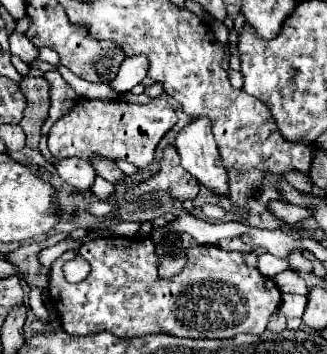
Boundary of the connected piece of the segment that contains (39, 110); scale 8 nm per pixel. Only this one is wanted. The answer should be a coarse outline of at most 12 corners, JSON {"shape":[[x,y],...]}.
{"shape":[[24,77],[20,121],[26,147],[38,149],[50,95],[44,77]]}

